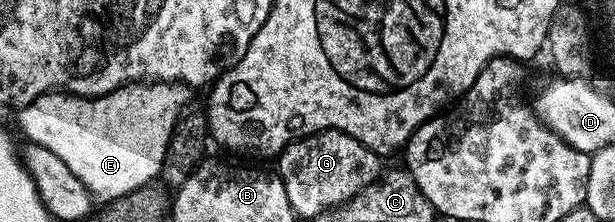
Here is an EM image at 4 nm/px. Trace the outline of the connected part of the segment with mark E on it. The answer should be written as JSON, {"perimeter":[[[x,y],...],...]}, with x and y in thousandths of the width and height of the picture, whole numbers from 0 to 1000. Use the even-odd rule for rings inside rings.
{"perimeter":[[[236,365],[210,374],[195,392],[177,428],[154,437],[132,437],[109,419],[80,419],[63,428],[39,482],[31,486],[33,572],[39,586],[39,626],[49,644],[60,644],[81,689],[94,689],[101,725],[140,833],[140,851],[158,901],[197,896],[205,869],[224,851],[231,833],[249,820],[262,784],[267,748],[267,694],[280,613],[283,563],[293,523],[301,514],[307,477],[307,396],[296,374],[263,374],[259,365]]]}

